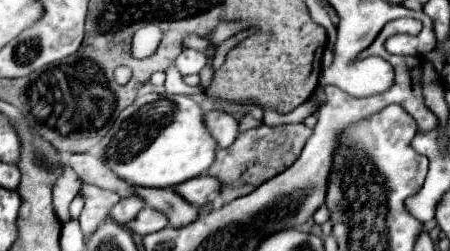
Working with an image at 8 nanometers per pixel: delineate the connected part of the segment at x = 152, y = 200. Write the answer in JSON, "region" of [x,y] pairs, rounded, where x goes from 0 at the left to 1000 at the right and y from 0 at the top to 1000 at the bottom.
{"region":[[[309,749],[309,773],[340,837],[353,837],[371,861],[376,900],[407,908],[420,884],[438,876],[438,829],[420,821],[407,789],[398,789],[384,749]]]}

